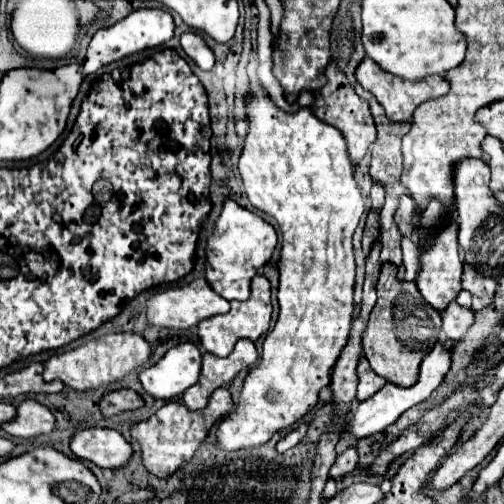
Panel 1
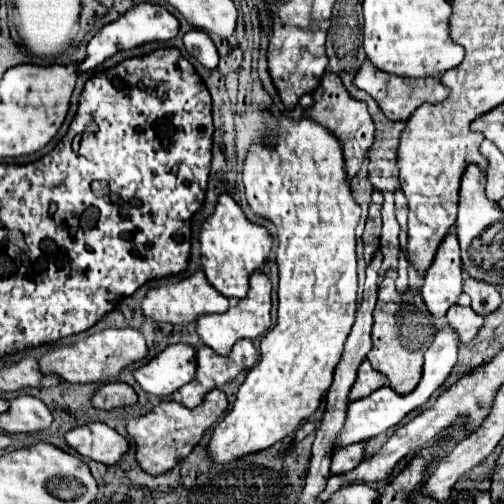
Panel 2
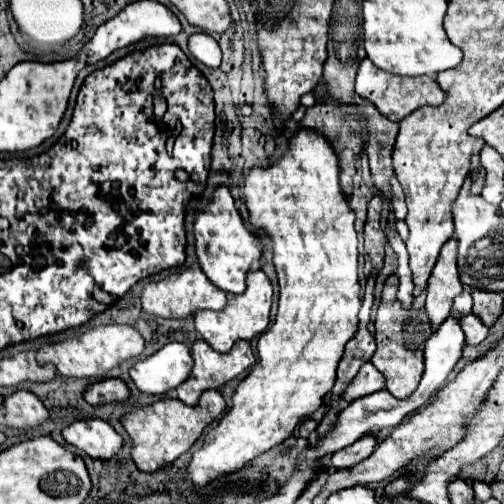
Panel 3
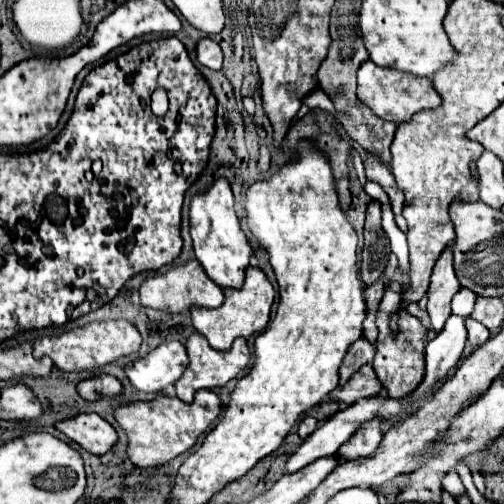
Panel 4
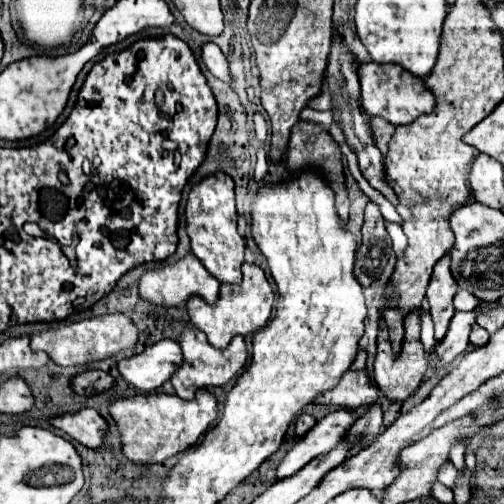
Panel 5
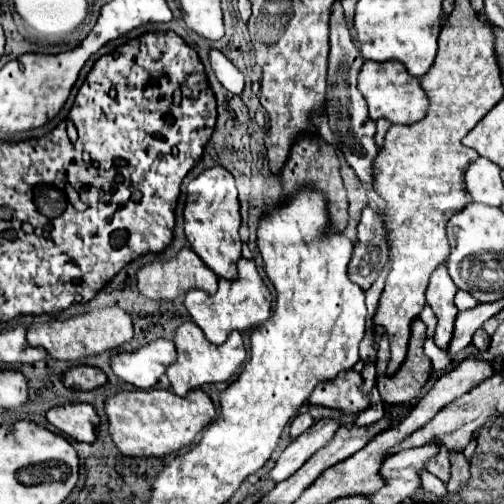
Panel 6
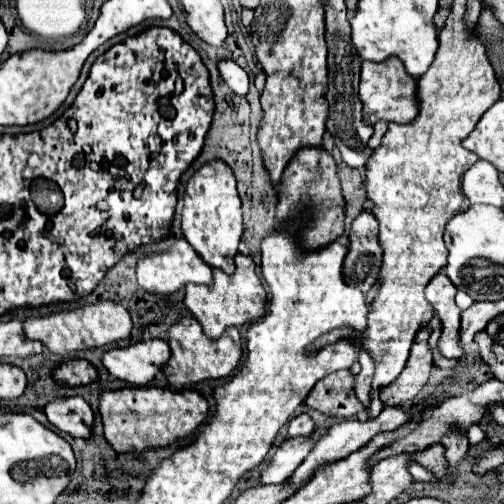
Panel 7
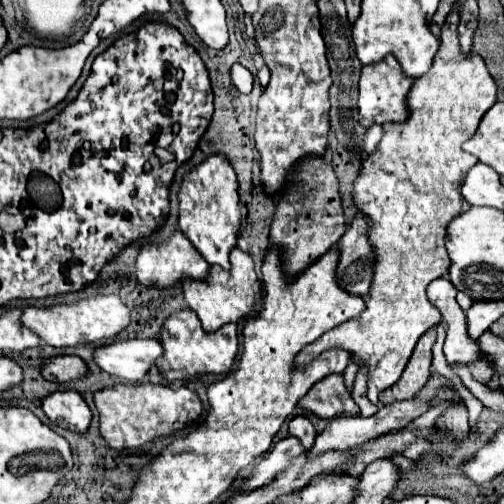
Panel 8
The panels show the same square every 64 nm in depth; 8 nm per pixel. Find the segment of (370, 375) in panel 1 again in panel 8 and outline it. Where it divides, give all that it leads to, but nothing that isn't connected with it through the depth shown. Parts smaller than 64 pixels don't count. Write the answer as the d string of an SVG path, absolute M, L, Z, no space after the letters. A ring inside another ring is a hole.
M332 374L316 382L312 392L308 392L298 406L324 420L332 420L342 414L360 414L360 408L346 388L342 374Z

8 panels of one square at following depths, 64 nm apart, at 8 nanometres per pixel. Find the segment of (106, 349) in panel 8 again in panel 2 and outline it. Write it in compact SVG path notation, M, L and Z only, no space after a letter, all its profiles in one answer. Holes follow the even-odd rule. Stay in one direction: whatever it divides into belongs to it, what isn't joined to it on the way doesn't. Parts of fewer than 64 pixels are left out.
M172 344L154 360L140 366L134 378L154 396L170 396L196 374L196 350L190 344Z

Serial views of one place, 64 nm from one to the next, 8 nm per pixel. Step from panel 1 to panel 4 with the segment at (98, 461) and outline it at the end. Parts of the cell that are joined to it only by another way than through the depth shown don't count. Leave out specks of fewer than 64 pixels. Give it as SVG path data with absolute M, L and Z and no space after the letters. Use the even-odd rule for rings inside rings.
M78 414L76 418L58 422L56 428L80 448L98 456L110 452L118 442L116 430L98 414Z

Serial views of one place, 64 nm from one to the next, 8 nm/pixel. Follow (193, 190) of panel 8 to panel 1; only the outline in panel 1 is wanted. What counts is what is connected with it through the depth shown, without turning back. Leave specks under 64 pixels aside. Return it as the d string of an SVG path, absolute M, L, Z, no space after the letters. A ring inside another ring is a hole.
M234 200L224 202L224 210L216 220L216 230L208 238L208 264L206 280L212 290L226 300L248 300L250 282L270 262L270 256L276 248L276 230L272 224L262 220L258 214L238 206Z

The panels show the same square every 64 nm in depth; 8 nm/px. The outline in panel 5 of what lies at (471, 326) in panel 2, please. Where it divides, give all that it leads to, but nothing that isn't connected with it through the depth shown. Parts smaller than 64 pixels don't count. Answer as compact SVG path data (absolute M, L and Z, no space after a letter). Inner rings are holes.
M478 324L472 326L472 332L470 332L470 342L474 346L484 346L488 342L488 332L484 328L480 328Z

